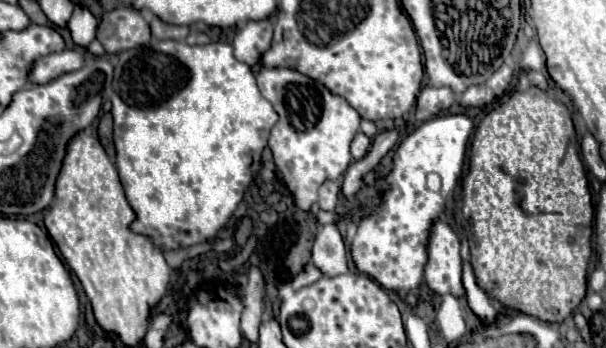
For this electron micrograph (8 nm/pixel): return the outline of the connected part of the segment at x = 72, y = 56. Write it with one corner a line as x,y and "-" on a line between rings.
60,51
60,53
50,53
46,57
38,57
30,71
28,79
36,85
46,85
46,81
52,81
54,77
60,77
62,73
70,73
74,69
80,69
84,65
84,55
80,51

